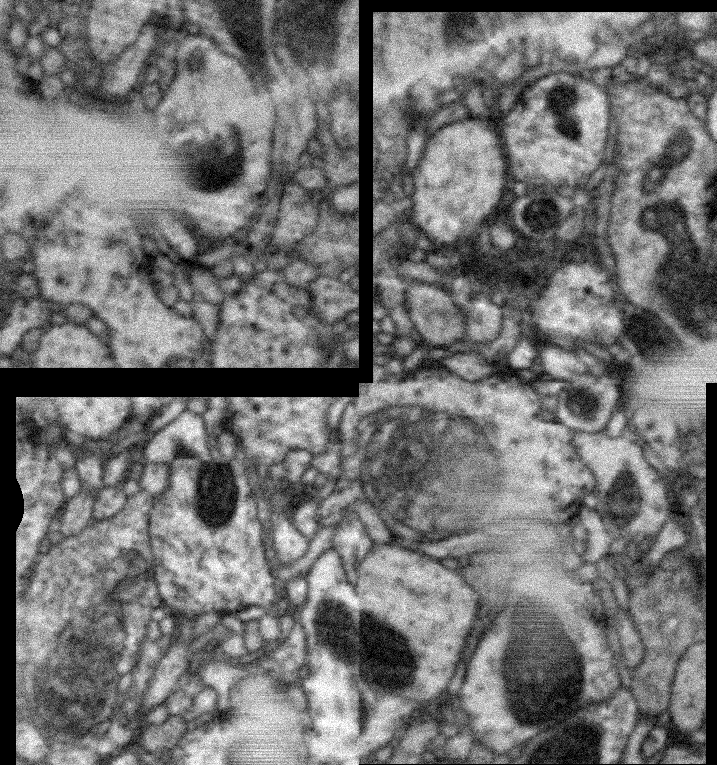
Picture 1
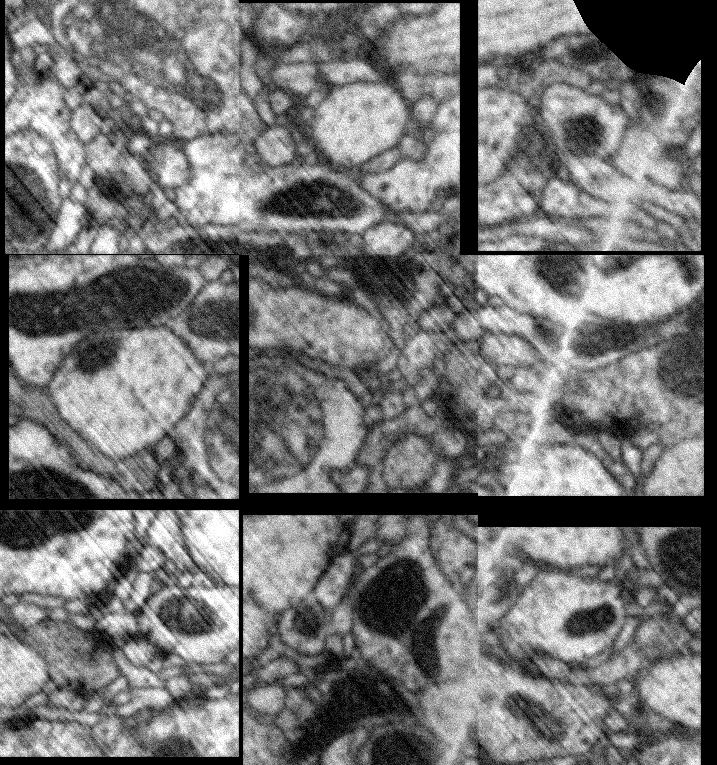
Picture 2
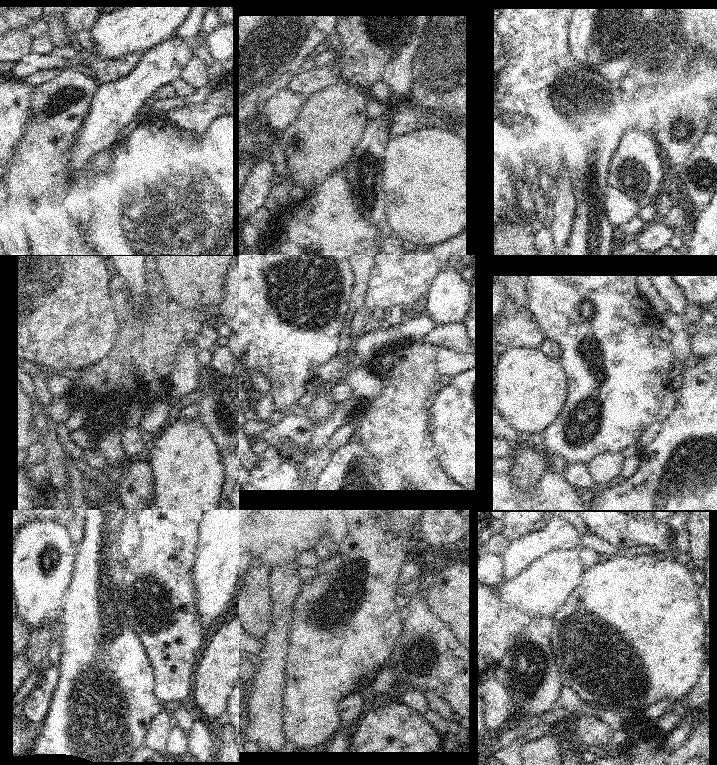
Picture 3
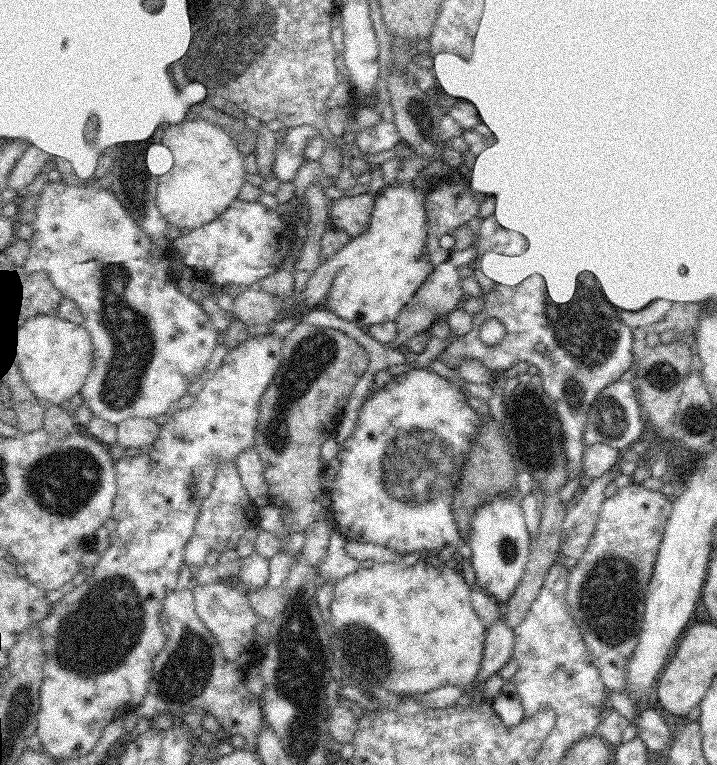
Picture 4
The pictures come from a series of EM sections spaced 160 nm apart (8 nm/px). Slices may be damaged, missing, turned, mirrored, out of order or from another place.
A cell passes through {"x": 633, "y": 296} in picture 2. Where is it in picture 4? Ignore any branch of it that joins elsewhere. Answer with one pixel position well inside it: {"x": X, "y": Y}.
{"x": 202, "y": 168}

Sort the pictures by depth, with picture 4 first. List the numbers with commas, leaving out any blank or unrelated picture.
4, 3, 1, 2

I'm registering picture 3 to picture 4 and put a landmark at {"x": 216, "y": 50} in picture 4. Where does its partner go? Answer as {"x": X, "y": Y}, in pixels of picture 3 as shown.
{"x": 444, "y": 68}

